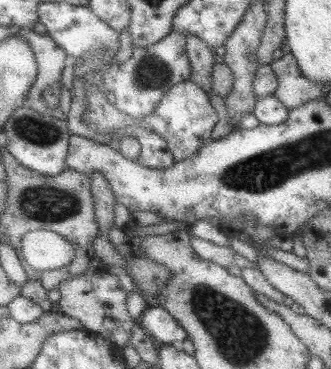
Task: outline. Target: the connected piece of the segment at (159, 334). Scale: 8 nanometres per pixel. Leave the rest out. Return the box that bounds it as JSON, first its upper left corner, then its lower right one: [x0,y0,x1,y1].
[137,305,187,346]

